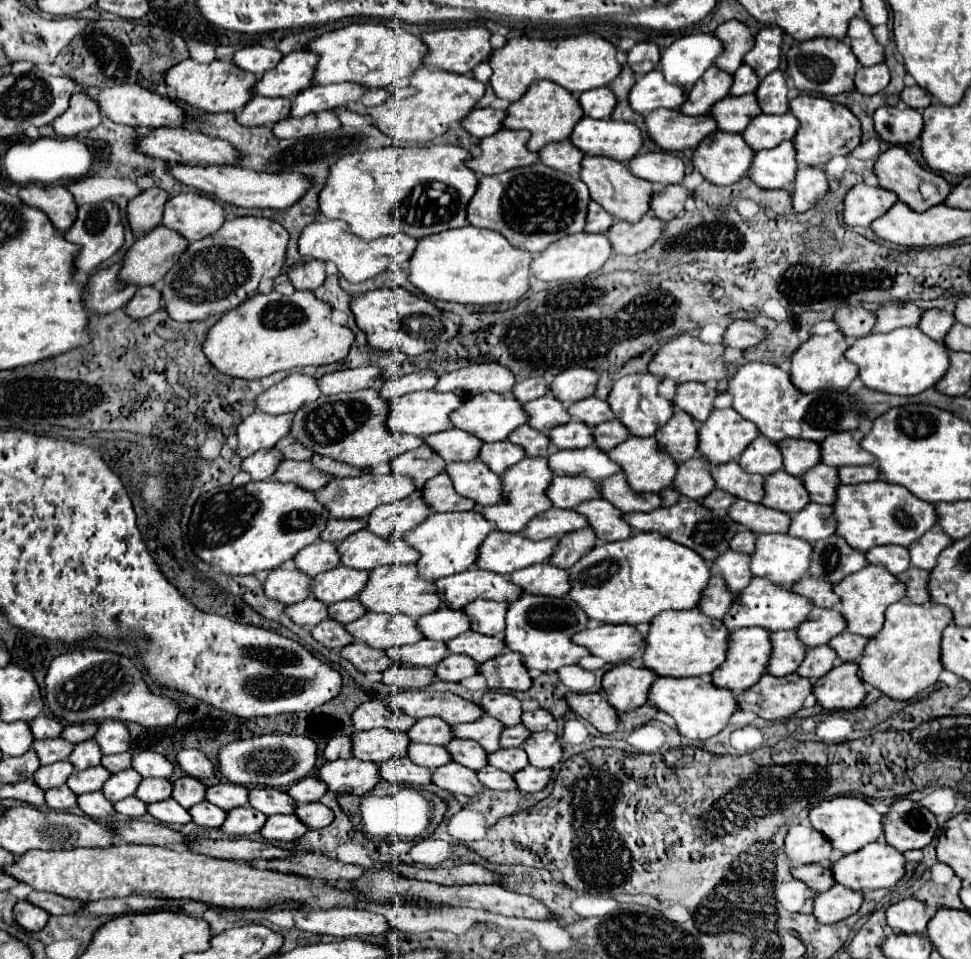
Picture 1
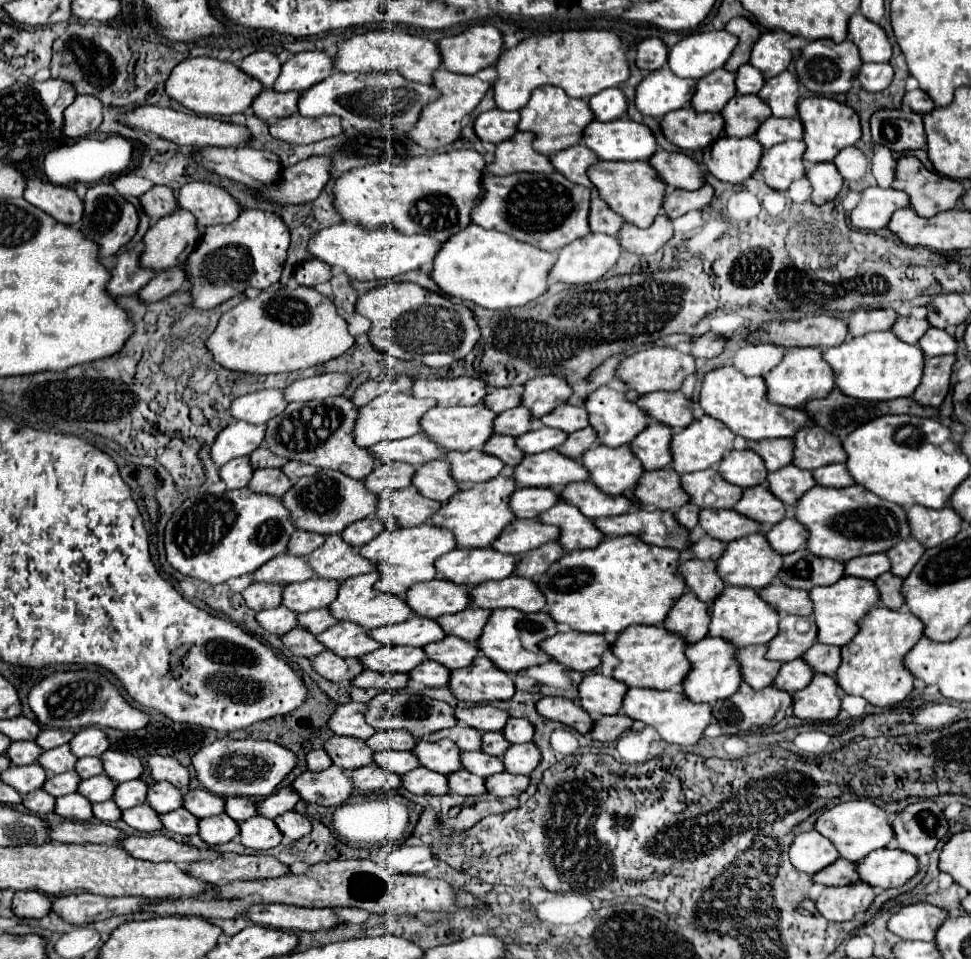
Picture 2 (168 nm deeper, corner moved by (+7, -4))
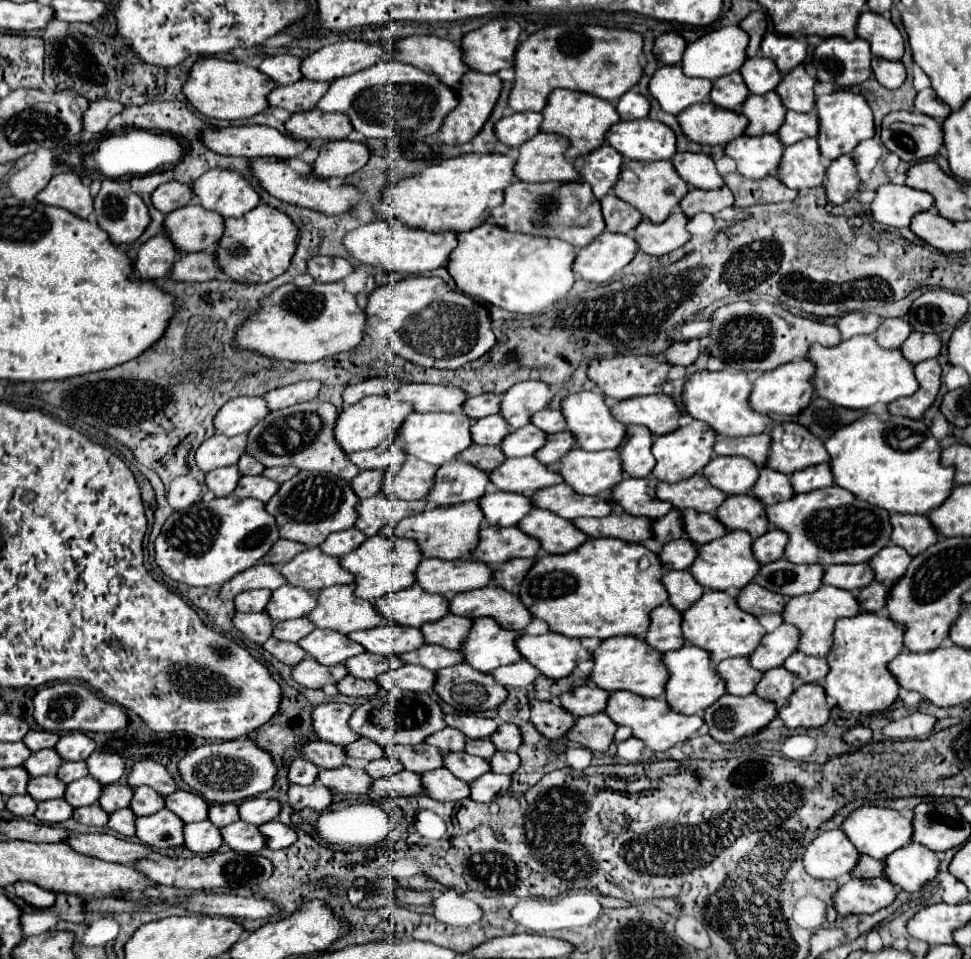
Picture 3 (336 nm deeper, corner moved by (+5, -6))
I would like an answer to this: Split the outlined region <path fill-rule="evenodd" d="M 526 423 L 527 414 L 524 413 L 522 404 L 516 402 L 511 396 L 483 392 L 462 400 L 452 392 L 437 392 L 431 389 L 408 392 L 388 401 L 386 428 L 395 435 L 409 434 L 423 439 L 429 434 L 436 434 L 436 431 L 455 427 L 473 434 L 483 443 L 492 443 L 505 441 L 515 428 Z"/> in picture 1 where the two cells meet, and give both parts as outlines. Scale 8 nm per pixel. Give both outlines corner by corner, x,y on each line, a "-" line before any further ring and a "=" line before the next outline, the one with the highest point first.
435,389
425,391
408,392
399,398
388,401
388,415
386,428
392,434
404,436
406,434
426,438
429,434
436,434
436,431
445,431
452,428
448,415
451,411
459,408
462,398
452,392
437,392
=
483,392
464,399
461,406
448,415
448,421
451,421
452,427
473,434
483,443
492,443
505,441
515,428
526,424
527,414
524,413
522,404
516,402
511,396

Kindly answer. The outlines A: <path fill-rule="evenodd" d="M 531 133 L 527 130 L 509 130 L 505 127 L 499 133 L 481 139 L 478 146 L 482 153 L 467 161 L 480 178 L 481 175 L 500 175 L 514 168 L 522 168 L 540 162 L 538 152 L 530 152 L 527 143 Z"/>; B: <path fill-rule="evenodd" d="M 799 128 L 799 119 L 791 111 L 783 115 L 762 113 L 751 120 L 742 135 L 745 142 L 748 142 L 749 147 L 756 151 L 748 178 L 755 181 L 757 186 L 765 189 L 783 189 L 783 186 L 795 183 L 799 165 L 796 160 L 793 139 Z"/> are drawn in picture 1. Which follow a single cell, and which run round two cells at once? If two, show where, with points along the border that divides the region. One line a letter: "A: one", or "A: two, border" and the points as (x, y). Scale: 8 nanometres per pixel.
A: one
B: two, border (792, 141), (784, 140), (773, 147), (756, 151)

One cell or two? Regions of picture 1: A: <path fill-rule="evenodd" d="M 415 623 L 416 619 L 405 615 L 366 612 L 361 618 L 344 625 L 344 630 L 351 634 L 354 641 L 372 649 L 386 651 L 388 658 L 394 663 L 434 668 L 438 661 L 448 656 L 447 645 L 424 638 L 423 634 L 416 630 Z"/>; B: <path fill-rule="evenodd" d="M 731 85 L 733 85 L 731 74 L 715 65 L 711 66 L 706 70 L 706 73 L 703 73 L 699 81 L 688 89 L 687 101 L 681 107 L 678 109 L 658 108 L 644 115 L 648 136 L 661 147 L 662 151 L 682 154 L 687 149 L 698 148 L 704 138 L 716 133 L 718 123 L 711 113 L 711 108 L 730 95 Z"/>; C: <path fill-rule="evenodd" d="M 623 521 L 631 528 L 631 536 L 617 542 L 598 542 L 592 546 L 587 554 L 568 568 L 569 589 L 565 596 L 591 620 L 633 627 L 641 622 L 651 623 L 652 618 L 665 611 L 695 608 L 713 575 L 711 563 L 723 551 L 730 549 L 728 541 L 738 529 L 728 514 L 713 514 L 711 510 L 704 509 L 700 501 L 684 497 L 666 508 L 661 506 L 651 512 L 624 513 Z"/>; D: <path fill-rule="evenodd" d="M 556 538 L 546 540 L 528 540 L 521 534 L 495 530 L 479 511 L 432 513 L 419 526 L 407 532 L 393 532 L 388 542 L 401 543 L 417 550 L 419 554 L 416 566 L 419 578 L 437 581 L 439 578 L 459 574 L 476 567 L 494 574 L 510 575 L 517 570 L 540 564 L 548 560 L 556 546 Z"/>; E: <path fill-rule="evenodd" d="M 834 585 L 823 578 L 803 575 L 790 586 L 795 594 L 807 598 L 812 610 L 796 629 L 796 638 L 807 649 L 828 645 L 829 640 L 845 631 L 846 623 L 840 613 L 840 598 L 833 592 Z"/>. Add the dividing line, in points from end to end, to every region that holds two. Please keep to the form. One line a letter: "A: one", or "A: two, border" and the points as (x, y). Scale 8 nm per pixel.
A: two, border (423, 638), (413, 643), (390, 647), (386, 651)
B: two, border (677, 109), (689, 115), (710, 113)
C: two, border (632, 533), (643, 530), (658, 531), (673, 541), (690, 547), (709, 565)
D: two, border (494, 530), (479, 543), (475, 554), (474, 566)
E: two, border (812, 607), (834, 608), (839, 611)

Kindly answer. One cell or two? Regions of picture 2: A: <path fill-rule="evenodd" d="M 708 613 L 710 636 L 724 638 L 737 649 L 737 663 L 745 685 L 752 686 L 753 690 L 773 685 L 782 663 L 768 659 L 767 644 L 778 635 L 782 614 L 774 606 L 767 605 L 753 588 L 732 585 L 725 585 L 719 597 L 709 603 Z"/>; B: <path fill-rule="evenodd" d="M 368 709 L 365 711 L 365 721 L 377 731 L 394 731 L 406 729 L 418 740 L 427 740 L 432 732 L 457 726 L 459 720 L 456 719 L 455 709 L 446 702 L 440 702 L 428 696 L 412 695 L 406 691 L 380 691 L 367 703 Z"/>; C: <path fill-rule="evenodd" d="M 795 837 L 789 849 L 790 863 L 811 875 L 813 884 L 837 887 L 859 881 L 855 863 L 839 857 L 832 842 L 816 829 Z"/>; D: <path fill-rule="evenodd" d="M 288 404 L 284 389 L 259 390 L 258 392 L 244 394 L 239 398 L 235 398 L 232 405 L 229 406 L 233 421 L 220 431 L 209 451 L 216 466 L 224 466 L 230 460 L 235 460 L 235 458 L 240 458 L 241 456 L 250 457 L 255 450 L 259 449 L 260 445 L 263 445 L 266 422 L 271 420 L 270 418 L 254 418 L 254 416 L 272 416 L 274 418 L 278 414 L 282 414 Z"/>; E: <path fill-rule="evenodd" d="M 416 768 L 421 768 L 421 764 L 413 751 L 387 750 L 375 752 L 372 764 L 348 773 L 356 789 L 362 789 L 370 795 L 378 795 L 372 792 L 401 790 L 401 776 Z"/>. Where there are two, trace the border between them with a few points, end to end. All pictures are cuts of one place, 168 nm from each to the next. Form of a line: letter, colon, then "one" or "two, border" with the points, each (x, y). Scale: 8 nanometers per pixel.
A: two, border (766, 645), (751, 644), (737, 649)
B: one
C: two, border (838, 858), (824, 867), (811, 875)
D: two, border (233, 421), (244, 420), (265, 425)
E: two, border (373, 760), (383, 769), (400, 776)

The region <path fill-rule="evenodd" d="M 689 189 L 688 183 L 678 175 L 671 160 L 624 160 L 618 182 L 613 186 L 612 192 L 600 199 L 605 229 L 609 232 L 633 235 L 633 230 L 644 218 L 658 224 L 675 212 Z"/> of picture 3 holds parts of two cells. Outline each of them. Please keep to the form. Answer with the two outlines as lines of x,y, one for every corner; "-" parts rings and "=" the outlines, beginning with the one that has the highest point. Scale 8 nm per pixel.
624,160
618,182
613,186
612,193
642,212
645,218
658,224
666,220
670,213
675,212
689,189
688,183
678,175
677,168
671,160
=
612,192
600,199
600,205
605,229
609,232
633,235
633,230
645,218
642,212

